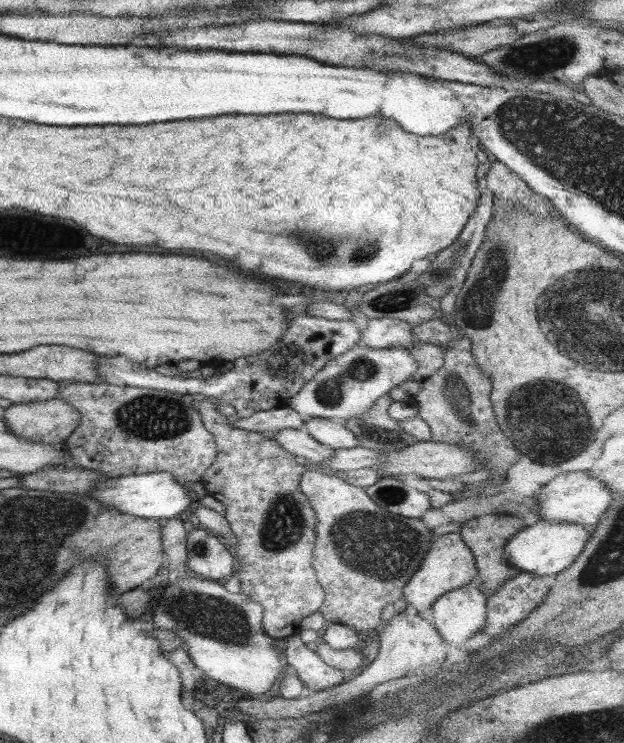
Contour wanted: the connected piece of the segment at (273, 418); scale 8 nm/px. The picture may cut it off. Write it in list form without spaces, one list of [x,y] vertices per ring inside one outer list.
[[[291,407],[272,408],[259,411],[249,417],[239,417],[237,414],[226,417],[229,424],[246,431],[262,434],[272,434],[281,428],[302,429],[303,419]]]

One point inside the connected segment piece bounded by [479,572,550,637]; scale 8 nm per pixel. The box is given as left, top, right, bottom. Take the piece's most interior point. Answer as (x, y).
(512, 601)

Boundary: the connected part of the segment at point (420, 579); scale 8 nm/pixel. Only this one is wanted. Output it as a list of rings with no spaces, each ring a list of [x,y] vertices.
[[[458,531],[446,533],[431,540],[429,551],[423,556],[423,560],[421,560],[419,568],[413,572],[413,576],[407,580],[402,596],[409,609],[416,613],[423,612],[430,608],[431,604],[435,602],[435,598],[439,598],[441,594],[470,584],[469,582],[475,574],[477,574],[477,569],[473,556]]]

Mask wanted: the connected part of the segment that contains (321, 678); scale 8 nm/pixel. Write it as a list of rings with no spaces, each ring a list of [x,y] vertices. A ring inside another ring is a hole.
[[[297,632],[285,638],[287,646],[282,652],[282,662],[295,670],[296,676],[306,689],[321,690],[327,686],[339,684],[343,680],[343,672],[327,666],[309,645],[304,644]]]

